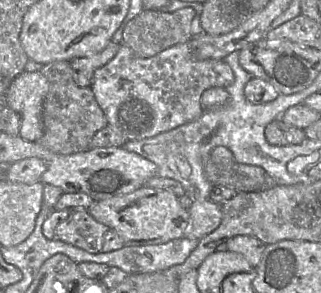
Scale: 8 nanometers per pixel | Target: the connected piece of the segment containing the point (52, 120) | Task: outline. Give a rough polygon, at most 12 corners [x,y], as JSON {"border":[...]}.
{"border":[[68,61],[40,71],[49,89],[38,143],[60,155],[88,150],[108,125]]}

